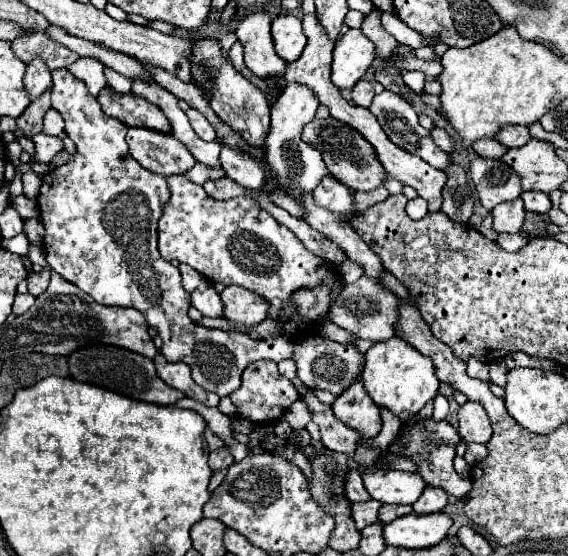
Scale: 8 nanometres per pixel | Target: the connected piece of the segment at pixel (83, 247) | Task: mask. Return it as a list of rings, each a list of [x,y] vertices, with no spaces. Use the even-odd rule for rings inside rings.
[[[65,67],[51,71],[51,75],[53,75],[51,103],[53,103],[53,107],[63,115],[63,119],[65,119],[65,133],[75,141],[75,147],[77,147],[77,151],[75,151],[75,155],[73,155],[71,161],[67,161],[67,163],[61,165],[61,167],[55,167],[55,169],[49,171],[47,175],[43,175],[43,185],[41,185],[39,197],[37,197],[37,203],[39,203],[39,209],[41,209],[41,223],[43,223],[43,227],[45,227],[43,247],[45,247],[45,257],[47,257],[47,263],[51,265],[51,269],[53,269],[55,273],[59,273],[65,281],[75,283],[79,289],[83,289],[87,295],[91,295],[95,301],[99,301],[99,303],[103,303],[103,305],[119,305],[119,307],[133,307],[133,309],[137,309],[137,311],[145,317],[145,321],[149,323],[149,327],[155,327],[157,333],[159,333],[159,337],[163,339],[161,353],[165,355],[165,359],[167,359],[167,361],[183,361],[183,363],[187,363],[187,365],[191,367],[191,377],[193,377],[193,381],[199,383],[205,391],[217,393],[219,397],[231,395],[231,393],[241,385],[241,373],[243,373],[243,369],[245,369],[249,363],[253,363],[253,361],[257,361],[257,359],[271,359],[271,361],[275,361],[275,363],[279,363],[279,361],[283,361],[283,359],[289,359],[291,353],[293,353],[293,341],[291,341],[289,337],[285,337],[285,335],[283,335],[283,337],[277,337],[277,339],[251,339],[249,335],[243,335],[243,333],[227,333],[227,331],[221,331],[221,329],[203,327],[203,325],[195,323],[195,321],[187,315],[187,311],[189,311],[189,307],[191,307],[191,295],[189,295],[189,293],[183,289],[183,285],[181,285],[181,273],[179,273],[179,269],[177,269],[175,265],[167,263],[167,261],[159,255],[159,251],[157,251],[157,221],[159,221],[161,209],[163,209],[163,205],[167,203],[167,197],[169,197],[169,189],[167,189],[165,177],[163,177],[163,175],[155,175],[155,173],[149,173],[147,169],[143,169],[143,167],[131,157],[131,153],[129,153],[129,149],[127,149],[127,143],[125,143],[127,125],[121,123],[121,121],[115,119],[115,117],[107,117],[107,115],[101,111],[101,105],[97,103],[97,99],[87,93],[87,87],[85,87],[85,83],[83,83],[81,79],[77,79],[77,77],[75,77],[69,69],[65,69]]]

